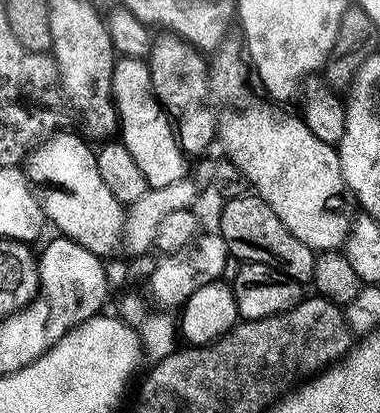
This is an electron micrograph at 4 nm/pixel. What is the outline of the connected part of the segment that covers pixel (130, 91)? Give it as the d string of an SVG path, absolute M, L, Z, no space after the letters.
M119 56L115 61L111 90L115 97L115 109L119 112L119 136L121 142L133 154L141 174L145 174L148 188L170 186L173 182L188 175L188 157L175 137L175 125L163 103L155 95L151 81L151 71L147 68L146 59L137 56Z

